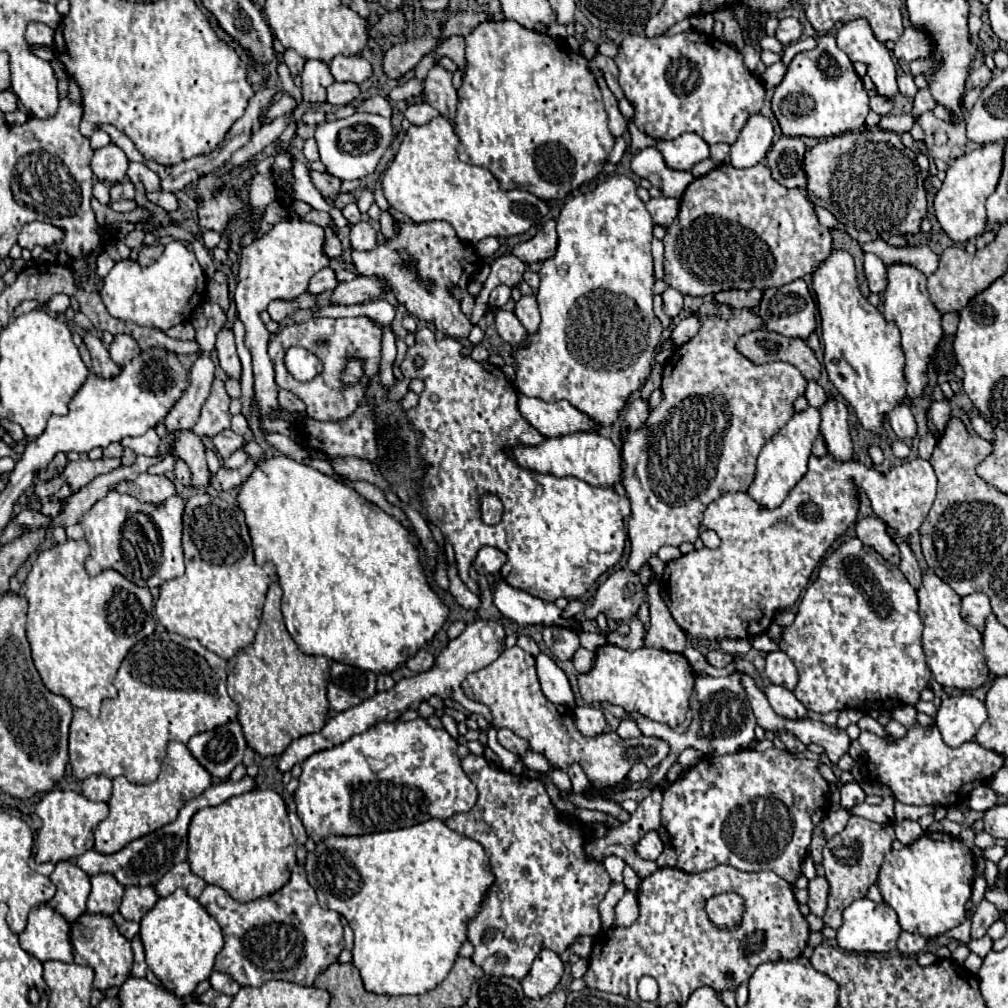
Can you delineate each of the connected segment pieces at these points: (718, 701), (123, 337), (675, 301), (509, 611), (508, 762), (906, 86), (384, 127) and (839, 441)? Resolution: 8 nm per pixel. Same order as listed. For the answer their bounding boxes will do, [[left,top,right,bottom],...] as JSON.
[[627,670,755,788],[109,334,141,366],[661,286,685,318],[491,580,575,628],[487,724,527,774],[897,72,917,98],[315,114,393,180],[819,396,853,460]]

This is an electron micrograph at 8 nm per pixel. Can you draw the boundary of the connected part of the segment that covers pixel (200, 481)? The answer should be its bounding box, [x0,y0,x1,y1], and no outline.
[175,430,211,488]

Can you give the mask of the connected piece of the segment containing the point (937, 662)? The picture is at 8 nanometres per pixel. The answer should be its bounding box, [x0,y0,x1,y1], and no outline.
[917,570,989,690]

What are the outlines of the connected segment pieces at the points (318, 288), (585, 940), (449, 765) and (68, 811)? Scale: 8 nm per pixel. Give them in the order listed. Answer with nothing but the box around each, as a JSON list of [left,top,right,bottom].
[[307,268,337,296],[571,936,593,958],[295,718,477,842],[35,790,109,862]]

